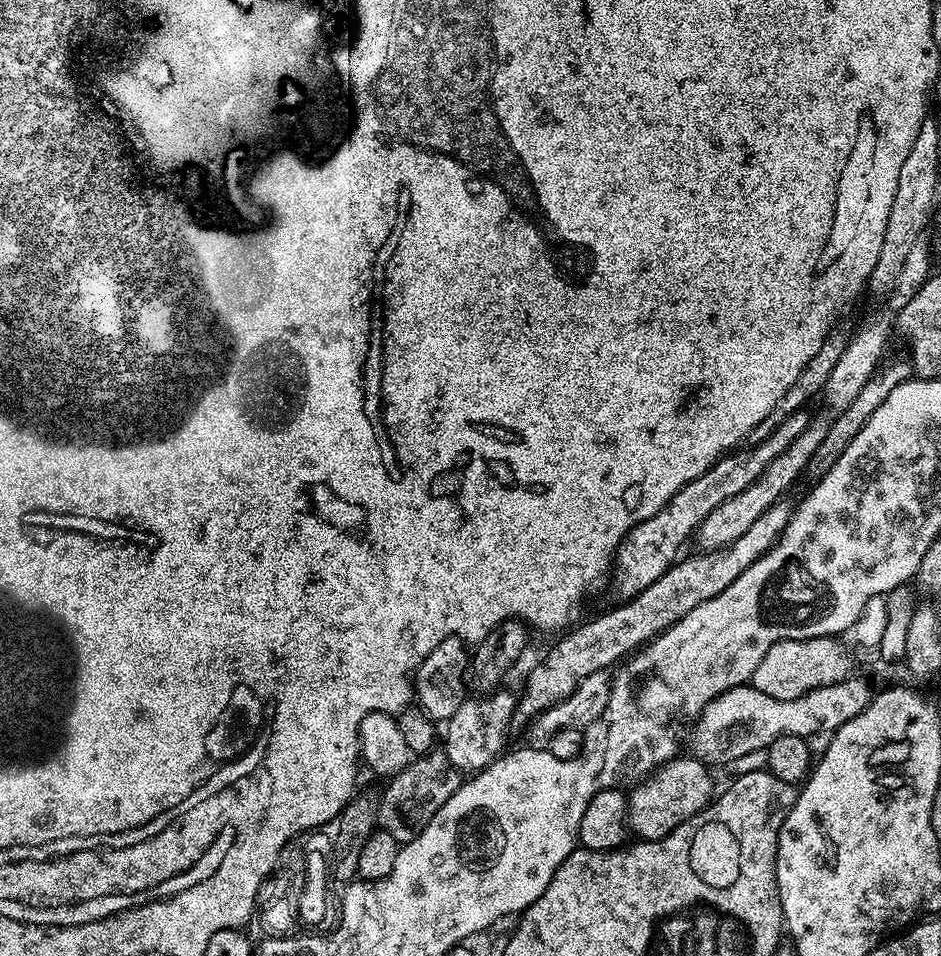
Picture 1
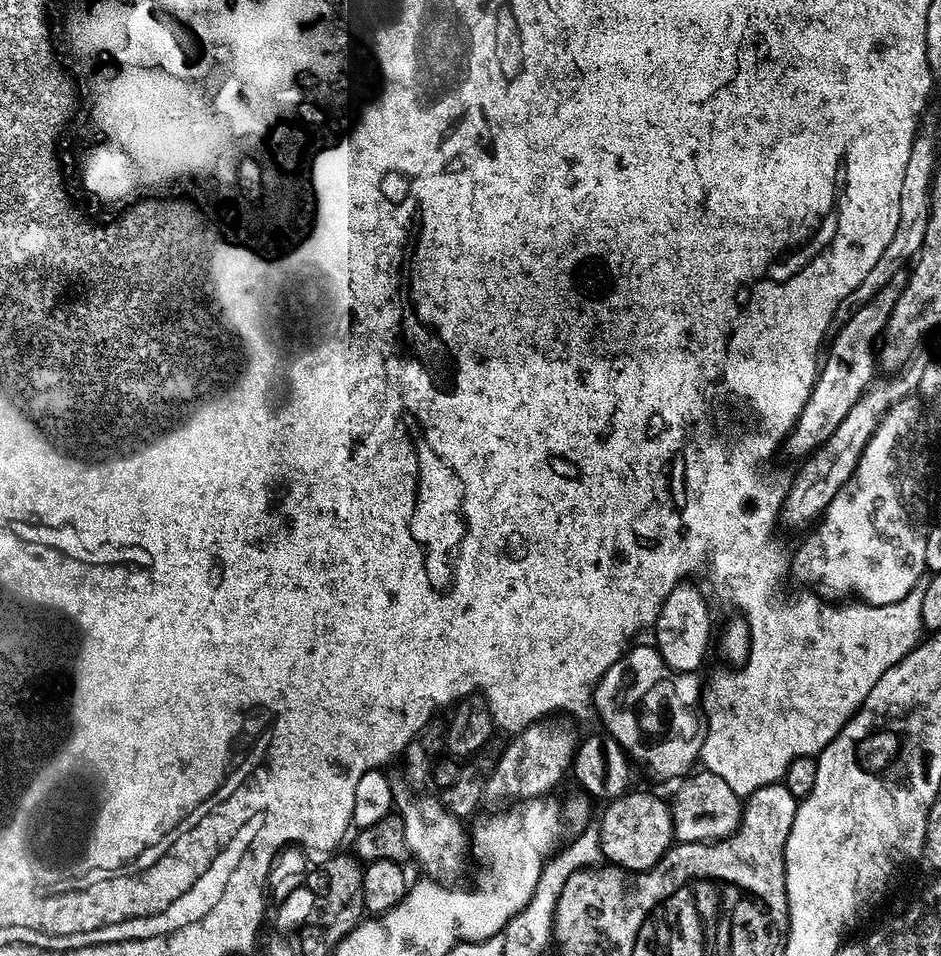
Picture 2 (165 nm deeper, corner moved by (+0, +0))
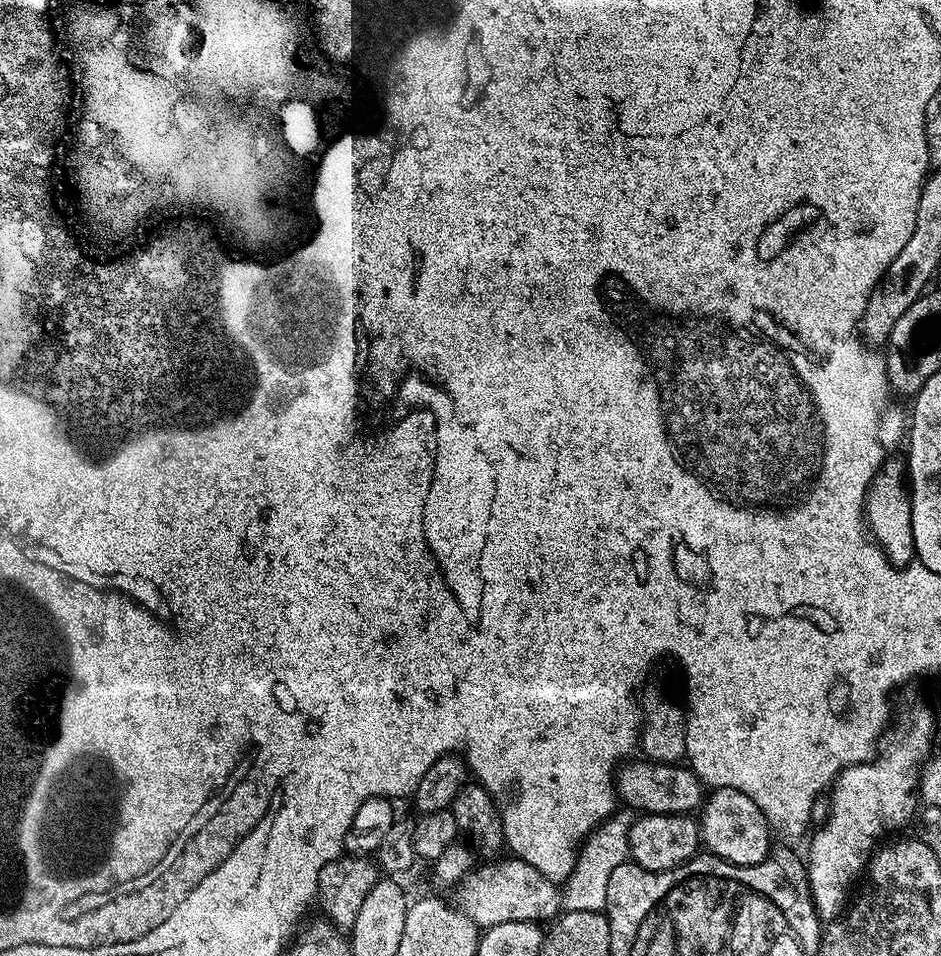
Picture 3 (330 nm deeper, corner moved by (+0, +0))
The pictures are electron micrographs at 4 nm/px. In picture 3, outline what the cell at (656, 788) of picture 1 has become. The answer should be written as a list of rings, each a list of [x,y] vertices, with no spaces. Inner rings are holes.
[[[733,788],[709,791],[699,813],[698,823],[703,847],[719,860],[753,868],[755,864],[763,862],[774,847],[773,829],[764,811],[753,800],[746,798],[746,794]]]

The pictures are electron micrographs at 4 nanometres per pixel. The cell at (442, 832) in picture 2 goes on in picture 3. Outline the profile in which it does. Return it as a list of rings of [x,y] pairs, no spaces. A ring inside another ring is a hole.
[[[512,858],[509,864],[497,859],[497,864],[484,862],[468,873],[462,881],[458,907],[483,930],[498,926],[498,922],[551,921],[562,911],[562,892],[557,881],[546,878],[526,862]]]

